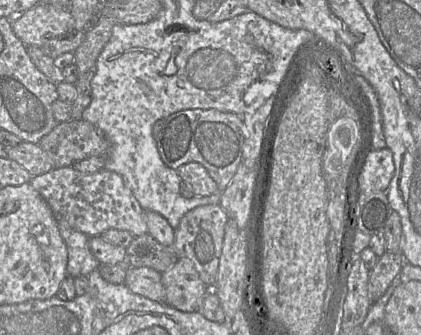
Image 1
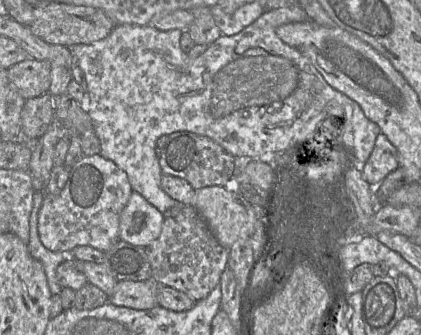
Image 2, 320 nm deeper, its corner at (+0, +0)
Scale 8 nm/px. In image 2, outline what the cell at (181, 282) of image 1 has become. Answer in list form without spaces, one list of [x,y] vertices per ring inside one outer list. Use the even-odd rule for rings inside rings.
[[[153,280],[117,282],[108,302],[136,310],[149,310],[158,306],[156,282]]]

